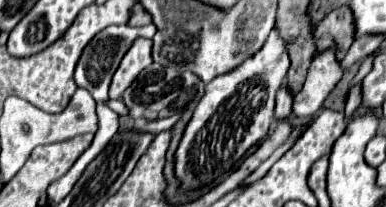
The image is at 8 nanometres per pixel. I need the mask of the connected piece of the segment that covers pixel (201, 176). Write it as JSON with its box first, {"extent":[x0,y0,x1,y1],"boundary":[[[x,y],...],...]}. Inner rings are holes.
{"extent":[175,28,289,190],"boundary":[[[273,28],[265,44],[249,60],[207,84],[205,96],[197,104],[175,152],[175,174],[181,180],[181,190],[197,190],[207,180],[221,180],[253,144],[269,134],[271,116],[275,118],[275,94],[285,82],[287,70],[289,56],[285,42]]]}

